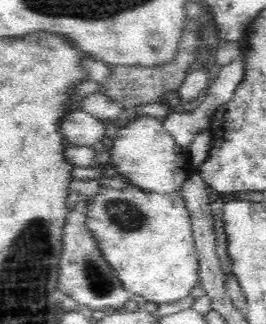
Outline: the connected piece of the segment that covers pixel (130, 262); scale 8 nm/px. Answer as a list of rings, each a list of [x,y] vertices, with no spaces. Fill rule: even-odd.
[[[99,188],[85,200],[84,225],[112,272],[132,297],[157,305],[191,294],[198,285],[198,254],[188,201],[177,192],[145,192],[139,188]]]

